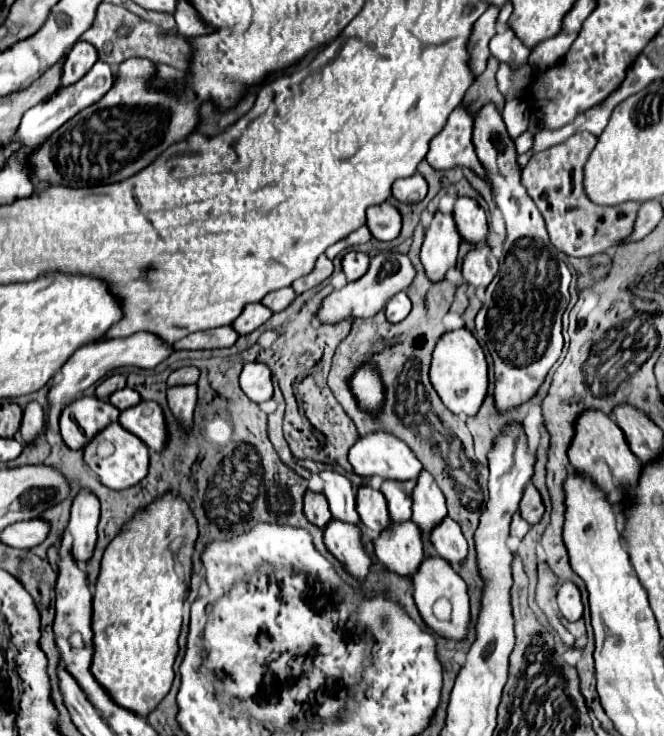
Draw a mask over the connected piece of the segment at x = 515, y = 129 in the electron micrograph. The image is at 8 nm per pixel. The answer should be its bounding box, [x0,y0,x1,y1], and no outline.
[502,101,528,139]

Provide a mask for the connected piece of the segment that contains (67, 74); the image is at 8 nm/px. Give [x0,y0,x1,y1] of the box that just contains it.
[60,41,98,87]

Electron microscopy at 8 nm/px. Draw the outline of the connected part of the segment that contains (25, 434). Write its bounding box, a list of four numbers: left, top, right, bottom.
[20,401,44,445]

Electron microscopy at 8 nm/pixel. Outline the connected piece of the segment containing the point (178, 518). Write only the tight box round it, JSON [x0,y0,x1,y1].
[92,491,198,717]

